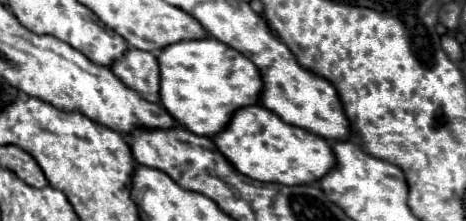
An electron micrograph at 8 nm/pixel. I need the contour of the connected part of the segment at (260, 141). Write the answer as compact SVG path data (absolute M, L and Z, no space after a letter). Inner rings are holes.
M263 105L241 107L233 113L227 127L213 137L225 159L245 177L263 183L303 185L331 171L331 143L301 127L287 125Z

